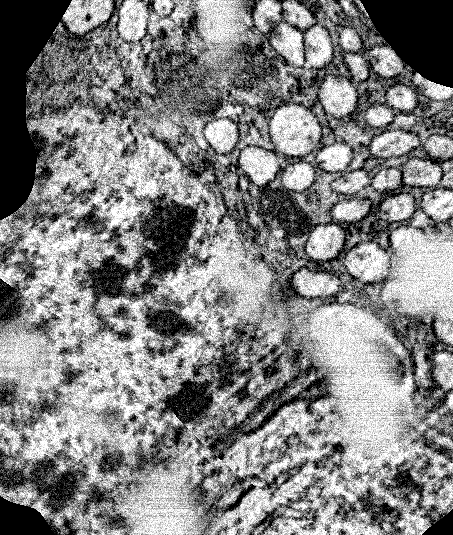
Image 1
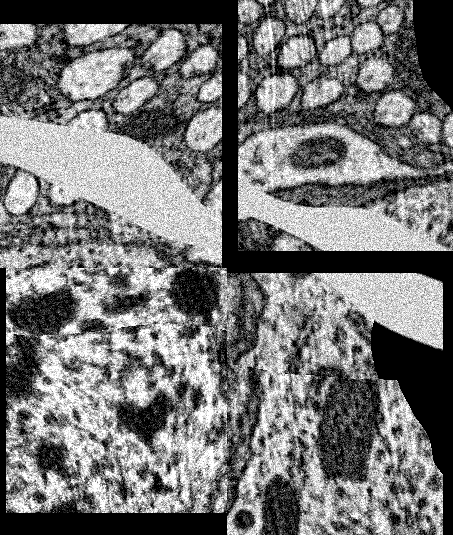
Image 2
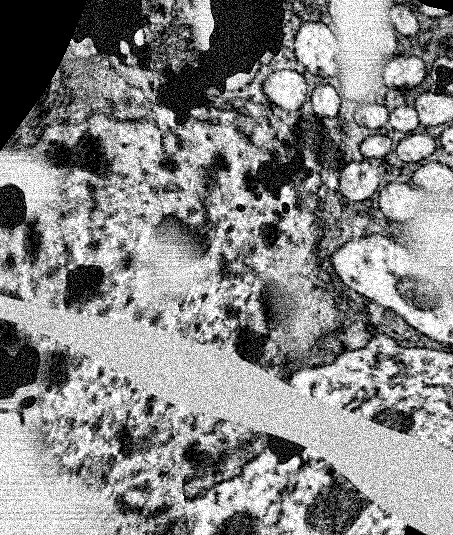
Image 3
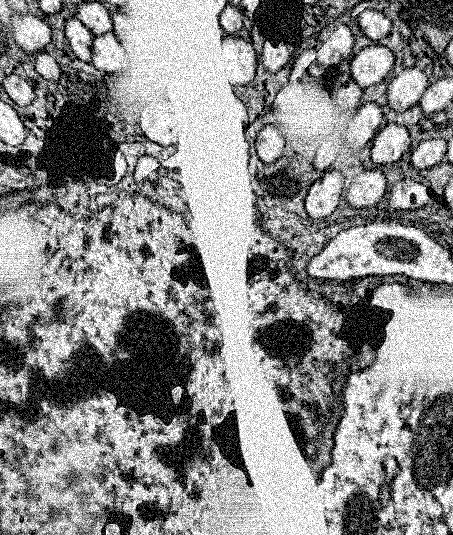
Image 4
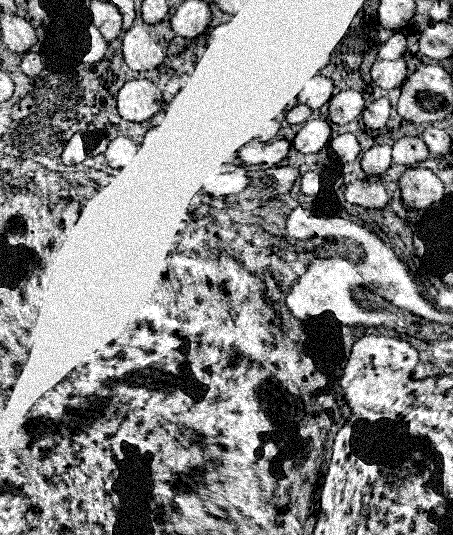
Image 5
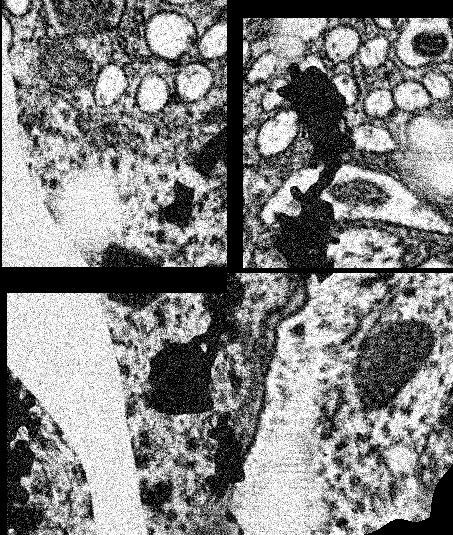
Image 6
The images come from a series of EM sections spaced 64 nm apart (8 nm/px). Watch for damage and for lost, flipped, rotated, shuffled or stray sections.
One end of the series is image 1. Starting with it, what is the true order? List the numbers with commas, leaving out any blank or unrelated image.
1, 3, 2, 4, 6, 5

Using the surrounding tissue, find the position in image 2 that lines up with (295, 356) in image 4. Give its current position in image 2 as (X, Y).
(205, 312)

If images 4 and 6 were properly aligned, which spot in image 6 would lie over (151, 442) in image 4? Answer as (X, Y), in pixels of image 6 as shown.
(135, 389)

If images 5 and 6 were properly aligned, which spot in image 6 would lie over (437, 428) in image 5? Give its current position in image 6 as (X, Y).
(434, 315)

